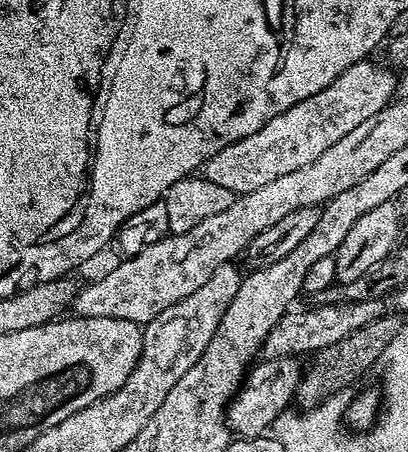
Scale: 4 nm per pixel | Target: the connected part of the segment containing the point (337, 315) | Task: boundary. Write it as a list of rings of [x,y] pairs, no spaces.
[[[361,300],[324,306],[308,305],[307,310],[296,309],[294,312],[288,312],[281,320],[277,320],[273,332],[269,332],[269,336],[264,340],[262,357],[294,358],[304,356],[303,354],[314,356],[321,348],[329,348],[329,344],[337,344],[337,340],[345,340],[349,332],[357,332],[357,328],[369,324],[369,320],[380,318],[385,312],[383,305],[380,300]]]

